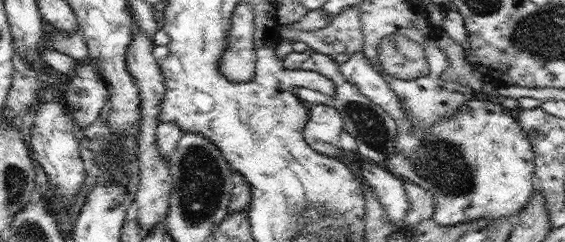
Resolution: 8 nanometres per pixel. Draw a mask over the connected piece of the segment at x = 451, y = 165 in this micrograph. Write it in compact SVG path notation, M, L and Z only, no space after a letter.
M362 51L339 66L341 76L359 89L367 100L381 107L395 121L398 130L395 139L395 154L389 156L383 165L408 184L418 183L427 191L434 202L434 213L431 219L442 226L452 226L481 218L501 218L518 214L535 192L534 153L531 141L523 132L514 112L505 109L499 103L483 101L472 97L461 105L451 116L445 116L432 127L418 131L403 106L403 101L395 94L391 85L383 79L379 71L370 63Z

